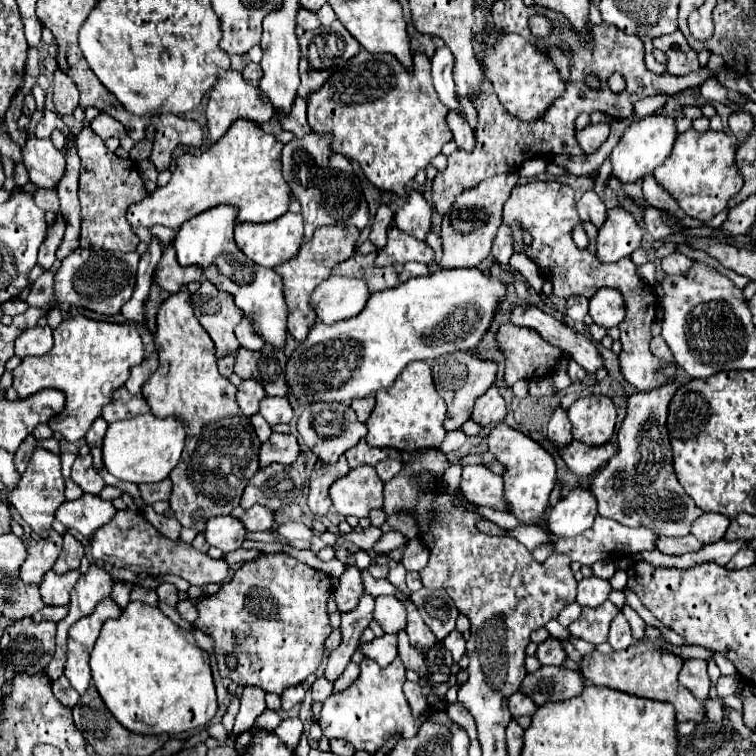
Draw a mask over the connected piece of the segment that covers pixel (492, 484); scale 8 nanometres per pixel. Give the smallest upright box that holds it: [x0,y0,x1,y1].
[461,465,507,511]

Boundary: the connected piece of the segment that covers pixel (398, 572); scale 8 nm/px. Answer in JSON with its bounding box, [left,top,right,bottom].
[372,556,411,597]

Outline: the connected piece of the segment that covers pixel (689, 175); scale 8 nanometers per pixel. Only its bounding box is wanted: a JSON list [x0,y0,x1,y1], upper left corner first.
[653,129,743,221]

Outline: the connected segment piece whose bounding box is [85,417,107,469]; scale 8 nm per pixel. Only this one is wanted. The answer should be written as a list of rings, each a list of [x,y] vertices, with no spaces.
[[[103,417],[95,419],[95,423],[91,425],[91,429],[87,431],[85,439],[87,439],[87,445],[91,447],[91,455],[93,455],[93,463],[97,469],[103,467],[103,459],[101,459],[101,443],[103,443],[103,437],[105,437],[105,431],[107,431],[107,421]]]

